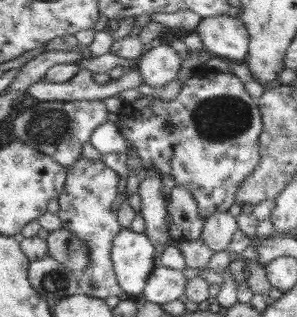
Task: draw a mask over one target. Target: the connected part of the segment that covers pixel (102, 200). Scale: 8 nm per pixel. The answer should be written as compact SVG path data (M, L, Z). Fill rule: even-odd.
M82 157L74 166L67 167L67 186L65 192L57 198L60 206L58 213L63 227L72 230L91 248L90 266L79 274L81 293L104 300L110 296L121 299L128 296L117 279L111 255L114 239L123 231L118 222L118 214L112 211L114 200L118 198L118 186L120 186L120 176L106 166L102 159L92 161Z

